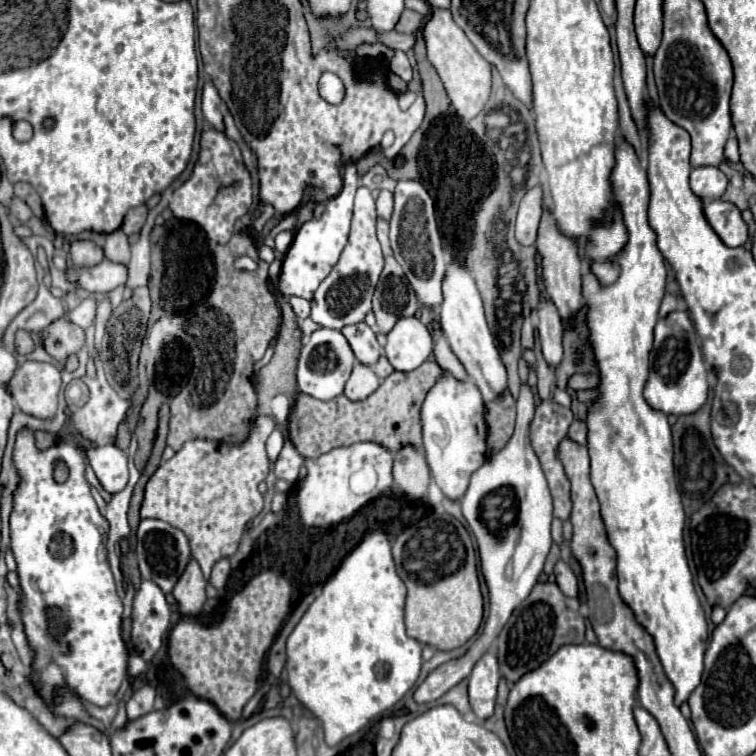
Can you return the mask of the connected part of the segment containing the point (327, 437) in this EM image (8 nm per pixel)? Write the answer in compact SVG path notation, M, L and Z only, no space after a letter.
M426 360L412 372L392 372L380 388L362 402L350 402L346 396L336 396L328 402L298 394L294 410L290 414L290 440L304 458L318 458L332 448L342 448L358 442L376 442L390 452L398 452L404 446L422 448L420 408L428 390L442 378L444 370L436 360Z

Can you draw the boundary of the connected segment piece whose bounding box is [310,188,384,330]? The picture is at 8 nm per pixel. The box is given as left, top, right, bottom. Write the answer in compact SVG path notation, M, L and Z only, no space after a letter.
M358 188L351 221L348 244L332 268L332 272L322 280L314 298L310 318L326 328L344 328L348 324L358 324L372 310L372 294L380 272L384 268L384 258L380 242L376 238L376 202L368 188Z

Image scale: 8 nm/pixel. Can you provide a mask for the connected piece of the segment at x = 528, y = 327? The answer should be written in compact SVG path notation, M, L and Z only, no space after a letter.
M526 316L524 324L522 324L522 346L524 348L532 348L534 346L534 326L532 326L530 316Z

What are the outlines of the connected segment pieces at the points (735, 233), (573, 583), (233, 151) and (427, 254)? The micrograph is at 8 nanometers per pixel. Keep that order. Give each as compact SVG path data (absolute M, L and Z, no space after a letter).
M712 200L704 206L704 214L726 246L744 246L744 242L748 240L748 226L742 220L740 210L732 202Z
M558 560L556 568L554 568L554 576L556 576L556 584L562 590L562 594L566 594L568 598L576 598L578 596L578 580L576 580L576 576L570 570L568 564Z
M208 130L200 140L200 156L188 182L174 190L170 210L176 218L192 220L204 228L209 241L226 244L234 234L234 222L252 206L252 180L244 166L240 148L226 134Z
M400 180L396 184L394 214L390 220L390 242L392 242L394 258L404 268L404 274L408 282L412 284L418 296L418 302L422 306L428 306L430 310L436 310L444 300L442 282L444 282L448 264L446 264L446 256L442 250L442 238L436 226L434 200L420 182Z

